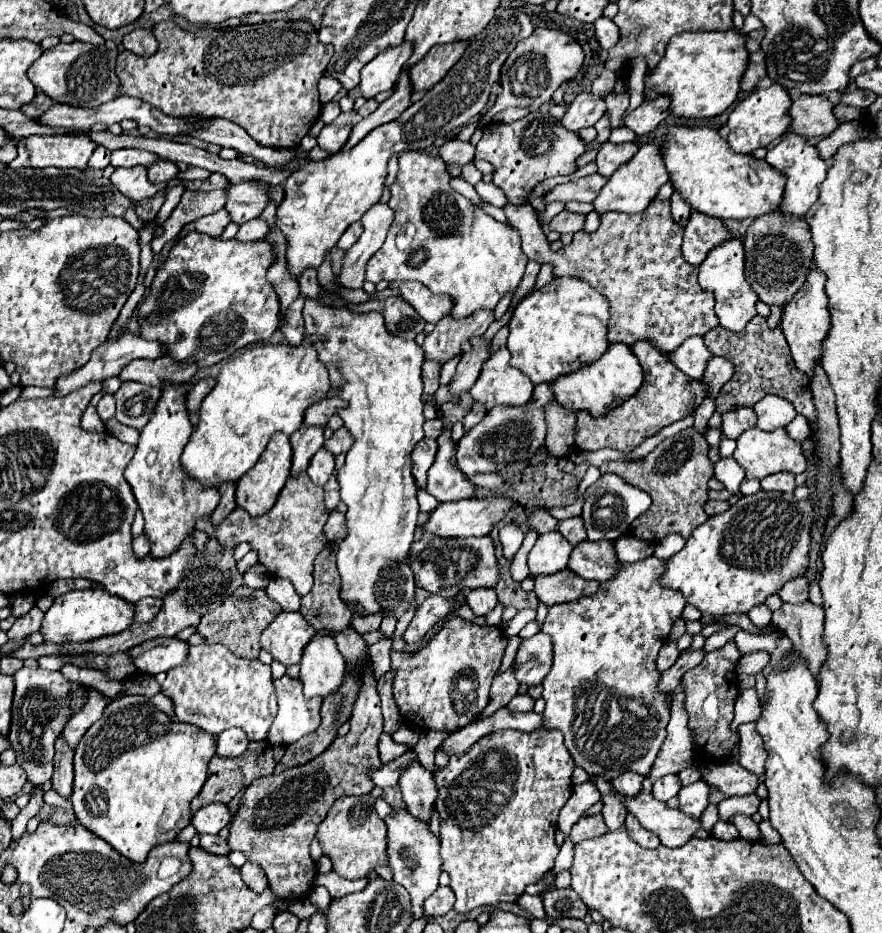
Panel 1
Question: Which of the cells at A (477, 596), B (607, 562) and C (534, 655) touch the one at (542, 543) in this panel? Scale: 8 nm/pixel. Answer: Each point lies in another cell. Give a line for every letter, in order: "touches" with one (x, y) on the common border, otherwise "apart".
A: apart
B: touches (568, 557)
C: apart

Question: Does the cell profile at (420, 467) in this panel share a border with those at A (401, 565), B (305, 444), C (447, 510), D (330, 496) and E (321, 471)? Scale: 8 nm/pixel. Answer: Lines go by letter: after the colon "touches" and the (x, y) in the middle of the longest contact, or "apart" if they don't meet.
A: touches (413, 462)
B: apart
C: apart
D: apart
E: apart

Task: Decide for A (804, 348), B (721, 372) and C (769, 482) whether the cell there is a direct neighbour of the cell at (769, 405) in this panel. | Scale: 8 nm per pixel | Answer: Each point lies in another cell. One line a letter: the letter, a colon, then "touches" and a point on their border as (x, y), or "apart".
A: apart
B: apart
C: apart

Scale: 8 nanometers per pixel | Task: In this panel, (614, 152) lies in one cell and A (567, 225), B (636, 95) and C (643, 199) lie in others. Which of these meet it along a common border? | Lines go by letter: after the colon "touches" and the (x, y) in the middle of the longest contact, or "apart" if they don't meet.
A: apart
B: apart
C: touches (625, 162)

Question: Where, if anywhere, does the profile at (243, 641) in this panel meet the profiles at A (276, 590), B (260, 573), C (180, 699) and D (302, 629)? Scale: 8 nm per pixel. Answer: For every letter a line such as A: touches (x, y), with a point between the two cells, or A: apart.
A: touches (273, 599)
B: touches (252, 587)
C: touches (231, 650)
D: touches (266, 627)

